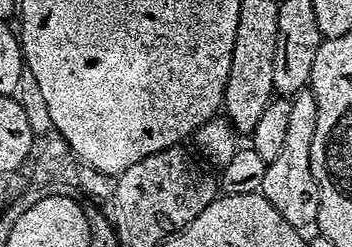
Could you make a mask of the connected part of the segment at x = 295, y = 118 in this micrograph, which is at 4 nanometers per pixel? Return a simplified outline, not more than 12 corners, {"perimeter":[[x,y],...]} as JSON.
{"perimeter":[[290,97],[281,154],[261,194],[300,230],[319,219],[311,169],[317,98]]}

